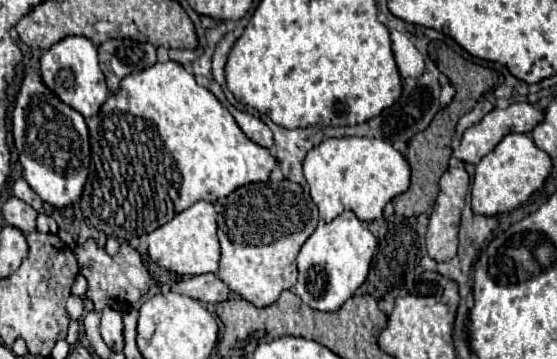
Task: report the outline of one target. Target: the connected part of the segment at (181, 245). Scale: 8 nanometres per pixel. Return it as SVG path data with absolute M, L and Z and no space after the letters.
M196 201L170 223L158 227L148 235L148 255L160 267L178 275L216 273L220 261L220 245L216 237L216 209L210 201Z

